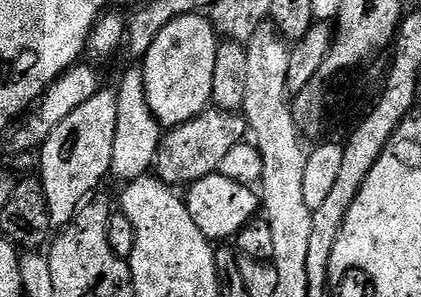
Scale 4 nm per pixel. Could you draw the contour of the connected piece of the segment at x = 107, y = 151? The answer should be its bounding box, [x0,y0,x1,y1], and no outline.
[38,90,118,230]

